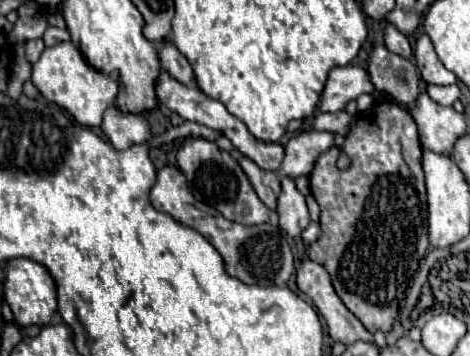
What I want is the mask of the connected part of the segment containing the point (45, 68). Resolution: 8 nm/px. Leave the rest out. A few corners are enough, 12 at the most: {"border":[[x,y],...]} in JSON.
{"border":[[71,43],[47,47],[33,85],[81,125],[99,127],[119,75]]}

